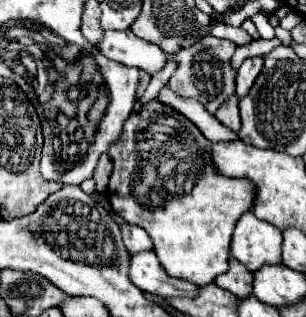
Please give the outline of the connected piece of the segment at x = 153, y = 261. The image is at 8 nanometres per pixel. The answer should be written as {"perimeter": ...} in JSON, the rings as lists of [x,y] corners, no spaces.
{"perimeter":[[[142,251],[142,253],[132,255],[130,279],[138,289],[160,295],[160,297],[176,297],[176,295],[194,297],[198,291],[198,285],[194,283],[172,279],[158,263],[154,251]]]}

